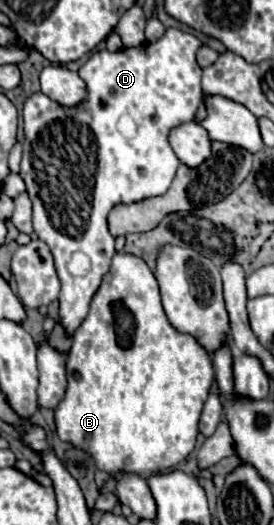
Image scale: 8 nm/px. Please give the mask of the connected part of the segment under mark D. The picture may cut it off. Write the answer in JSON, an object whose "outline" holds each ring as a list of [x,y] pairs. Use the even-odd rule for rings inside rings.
{"outline":[[[167,29],[155,43],[143,43],[117,53],[103,49],[89,57],[89,61],[81,67],[81,79],[89,89],[89,97],[83,105],[63,107],[43,93],[35,93],[25,101],[25,141],[19,175],[23,177],[33,203],[33,229],[37,237],[49,245],[55,261],[57,277],[61,281],[57,321],[69,337],[87,317],[91,299],[115,255],[115,239],[107,231],[109,209],[117,203],[163,195],[175,177],[179,159],[167,137],[173,127],[193,121],[201,103],[201,67],[195,61],[199,45],[201,41],[191,33]]]}

